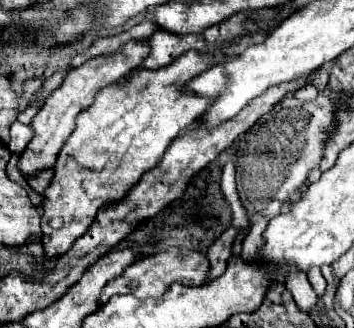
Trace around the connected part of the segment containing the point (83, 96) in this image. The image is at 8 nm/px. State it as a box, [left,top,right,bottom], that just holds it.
[19,41,147,175]

